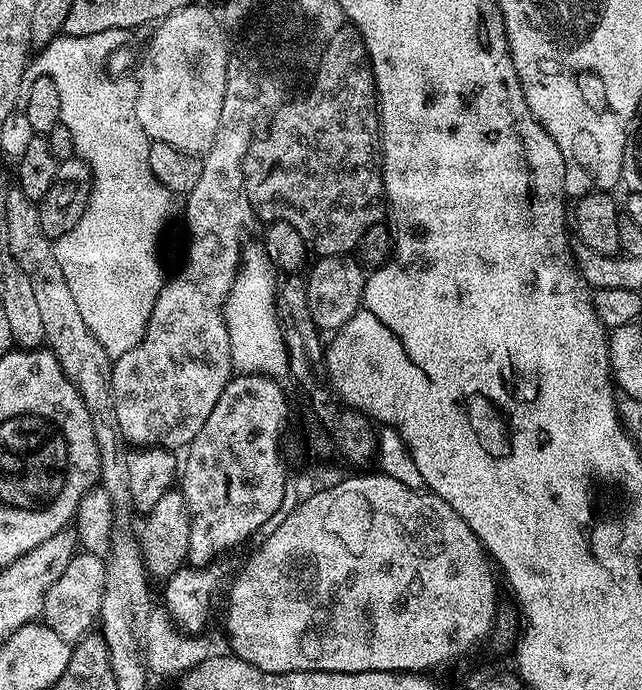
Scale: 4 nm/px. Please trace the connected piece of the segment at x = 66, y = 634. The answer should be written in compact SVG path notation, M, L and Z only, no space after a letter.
M77 551L66 570L62 570L62 578L58 578L58 582L54 582L50 590L46 590L42 623L50 626L50 630L54 630L58 638L75 645L77 640L83 640L97 627L102 606L102 590L105 586L104 560L86 551Z

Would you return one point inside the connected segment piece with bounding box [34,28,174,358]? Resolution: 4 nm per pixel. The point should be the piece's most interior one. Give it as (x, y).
(109, 260)

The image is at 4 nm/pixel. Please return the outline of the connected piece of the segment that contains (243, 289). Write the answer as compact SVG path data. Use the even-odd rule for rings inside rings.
M263 243L243 245L240 268L236 271L234 286L223 306L224 322L228 327L232 366L237 373L287 377L288 352L284 348L284 332L276 317L276 290L278 273L270 258L266 258Z

